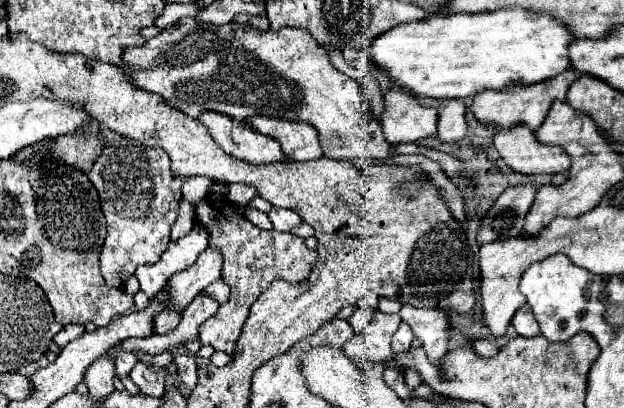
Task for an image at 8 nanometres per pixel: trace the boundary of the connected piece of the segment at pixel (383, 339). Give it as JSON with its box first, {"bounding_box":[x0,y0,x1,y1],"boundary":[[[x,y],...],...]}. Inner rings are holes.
{"bounding_box":[345,312,393,360],"boundary":[[[377,312],[373,322],[365,326],[363,332],[355,334],[345,346],[347,356],[369,356],[369,360],[389,360],[393,356],[389,344],[389,316]]]}

